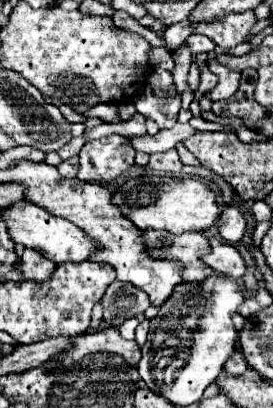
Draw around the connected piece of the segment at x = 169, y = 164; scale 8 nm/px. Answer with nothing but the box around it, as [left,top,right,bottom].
[149,149,181,175]

